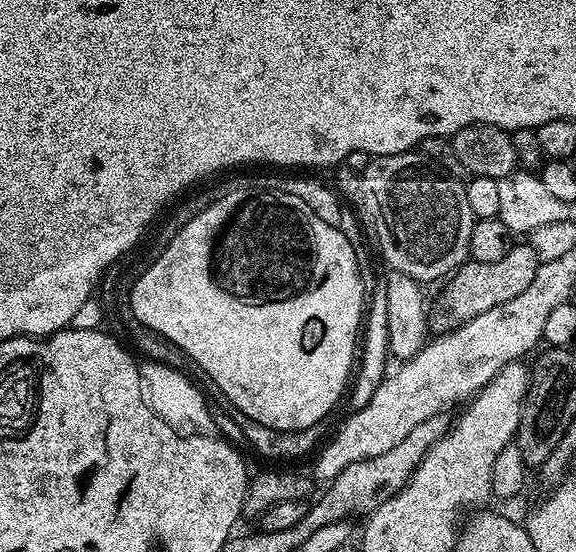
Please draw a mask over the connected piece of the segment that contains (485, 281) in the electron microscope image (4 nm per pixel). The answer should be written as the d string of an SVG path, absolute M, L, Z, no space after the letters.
M514 242L511 253L500 261L490 263L474 263L466 261L448 276L445 288L437 299L437 308L431 311L431 327L434 332L444 333L461 327L469 319L479 317L479 313L487 313L487 309L495 309L495 305L503 305L503 301L511 301L511 297L519 297L531 280L539 266L535 249L528 242Z

